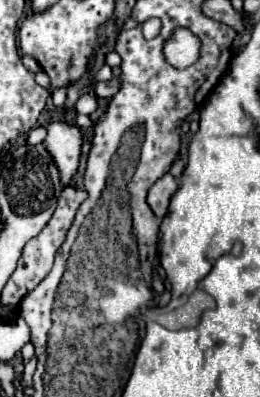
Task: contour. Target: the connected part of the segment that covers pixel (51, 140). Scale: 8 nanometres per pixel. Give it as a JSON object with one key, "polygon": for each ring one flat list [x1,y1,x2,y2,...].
{"polygon":[[52,122,48,124,48,136,44,140,44,146,56,160,56,166,60,168,60,176,66,186,74,176,74,172,78,170,80,162,80,148,82,148,80,128,66,122]]}

